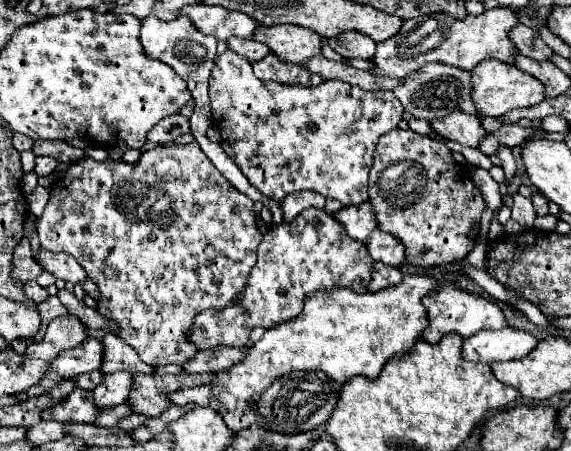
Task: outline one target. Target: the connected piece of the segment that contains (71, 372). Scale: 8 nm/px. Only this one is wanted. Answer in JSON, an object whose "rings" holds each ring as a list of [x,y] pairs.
{"rings":[[[88,338],[80,344],[80,348],[70,348],[70,350],[62,350],[56,360],[48,366],[44,378],[28,388],[26,392],[22,394],[16,394],[18,400],[28,400],[28,398],[36,398],[36,396],[42,396],[46,386],[54,386],[60,378],[74,378],[82,372],[92,372],[92,370],[98,370],[100,368],[100,358],[102,358],[102,348],[100,348],[100,340],[96,338]]]}

